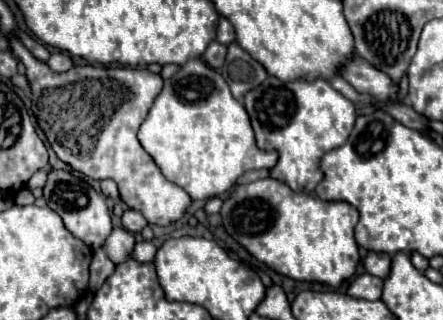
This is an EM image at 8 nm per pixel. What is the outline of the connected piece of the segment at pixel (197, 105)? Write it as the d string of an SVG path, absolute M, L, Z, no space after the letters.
M200 59L188 61L172 79L164 81L164 89L154 101L154 107L150 109L146 121L142 123L138 139L162 169L166 179L180 185L194 201L218 197L230 191L242 173L252 169L272 169L278 161L276 151L260 151L256 147L254 131L244 105L232 97L224 77L216 69L204 65L204 61Z

